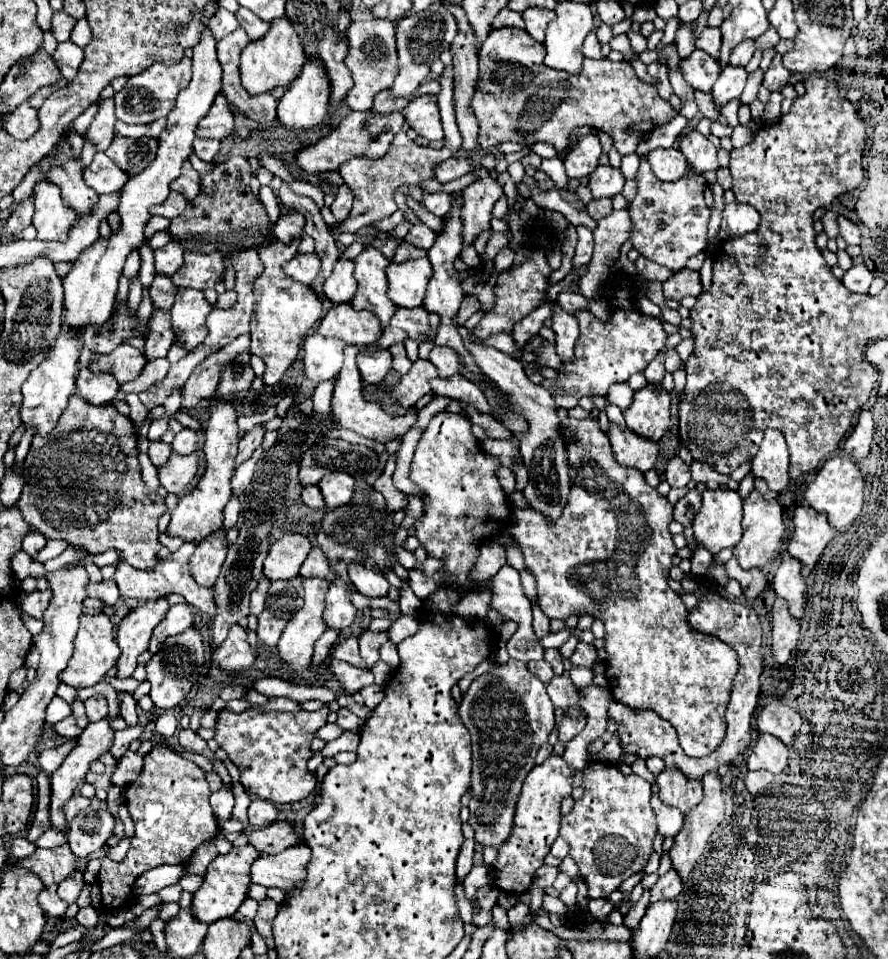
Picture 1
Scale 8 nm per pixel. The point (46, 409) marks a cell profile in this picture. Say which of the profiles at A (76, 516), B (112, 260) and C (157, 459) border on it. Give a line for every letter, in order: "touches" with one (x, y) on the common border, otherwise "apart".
A: touches (58, 418)
B: touches (71, 329)
C: apart

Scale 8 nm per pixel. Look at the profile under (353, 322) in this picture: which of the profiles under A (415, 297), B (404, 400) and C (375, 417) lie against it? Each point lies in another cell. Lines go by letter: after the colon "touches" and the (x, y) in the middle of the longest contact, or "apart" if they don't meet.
A: apart
B: apart
C: touches (354, 345)

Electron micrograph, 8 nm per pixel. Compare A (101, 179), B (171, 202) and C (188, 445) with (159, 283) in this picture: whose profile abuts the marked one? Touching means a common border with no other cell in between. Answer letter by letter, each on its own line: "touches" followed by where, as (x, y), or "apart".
A: apart
B: apart
C: apart

